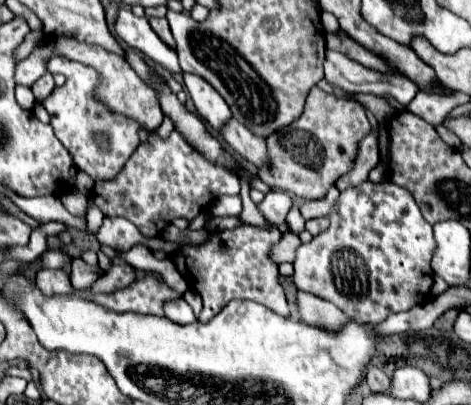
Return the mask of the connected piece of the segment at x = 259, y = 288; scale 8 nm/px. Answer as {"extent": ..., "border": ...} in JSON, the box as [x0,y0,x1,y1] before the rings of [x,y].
{"extent":[174,225,288,321],"border":[[[242,225],[232,231],[212,233],[210,239],[200,247],[184,247],[176,253],[174,263],[182,271],[186,283],[200,293],[204,301],[204,309],[200,313],[200,321],[210,321],[222,307],[232,299],[250,299],[278,315],[288,317],[288,303],[284,297],[284,289],[278,283],[278,265],[268,257],[274,243],[280,239],[280,229],[276,225],[264,229],[254,225]]]}

